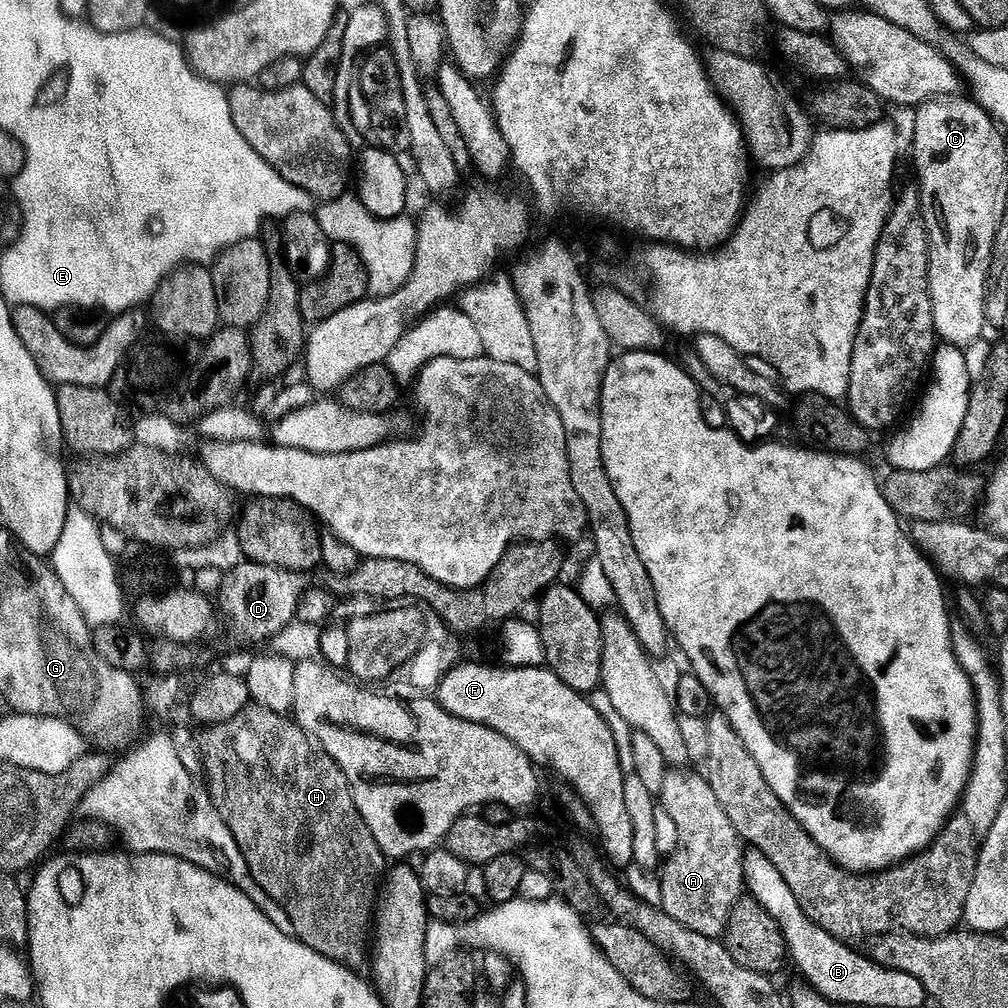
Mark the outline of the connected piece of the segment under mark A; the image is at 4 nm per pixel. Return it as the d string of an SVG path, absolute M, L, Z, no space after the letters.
M676 772L669 773L666 778L666 786L662 786L662 790L658 794L658 804L659 807L666 810L666 814L670 814L670 818L674 818L674 826L678 826L678 846L676 847L675 852L663 861L662 867L658 872L662 886L661 908L664 909L666 914L670 914L670 918L674 918L674 922L680 922L682 926L686 926L698 934L704 934L706 938L723 937L725 930L728 928L730 914L734 910L734 906L746 892L744 887L744 854L746 848L742 843L740 836L734 830L734 822L730 822L730 818L726 818L726 810L722 810L722 802L718 802L714 790L708 785L707 779L705 779L703 775L686 776L684 774L676 774Z

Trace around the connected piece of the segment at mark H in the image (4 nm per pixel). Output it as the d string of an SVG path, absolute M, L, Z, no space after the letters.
M259 706L245 708L242 714L238 714L238 718L225 724L213 724L205 727L198 737L201 762L204 764L202 776L206 781L208 795L211 796L222 822L226 822L226 826L230 826L230 834L234 834L234 842L238 842L238 850L242 850L242 854L246 858L246 866L250 870L254 882L258 882L258 886L262 886L262 890L266 890L266 894L270 894L270 898L274 898L274 902L278 902L278 906L282 906L282 910L286 910L286 914L290 914L290 922L294 922L296 939L301 940L306 946L310 946L310 950L330 958L344 968L363 969L363 964L365 967L370 960L370 937L374 932L377 896L380 895L382 881L386 875L386 865L384 866L386 857L378 846L378 842L374 842L374 834L370 834L364 819L358 814L356 803L352 797L352 787L348 784L346 774L342 774L342 770L313 743L308 733L304 732L299 724L277 712L270 712Z

